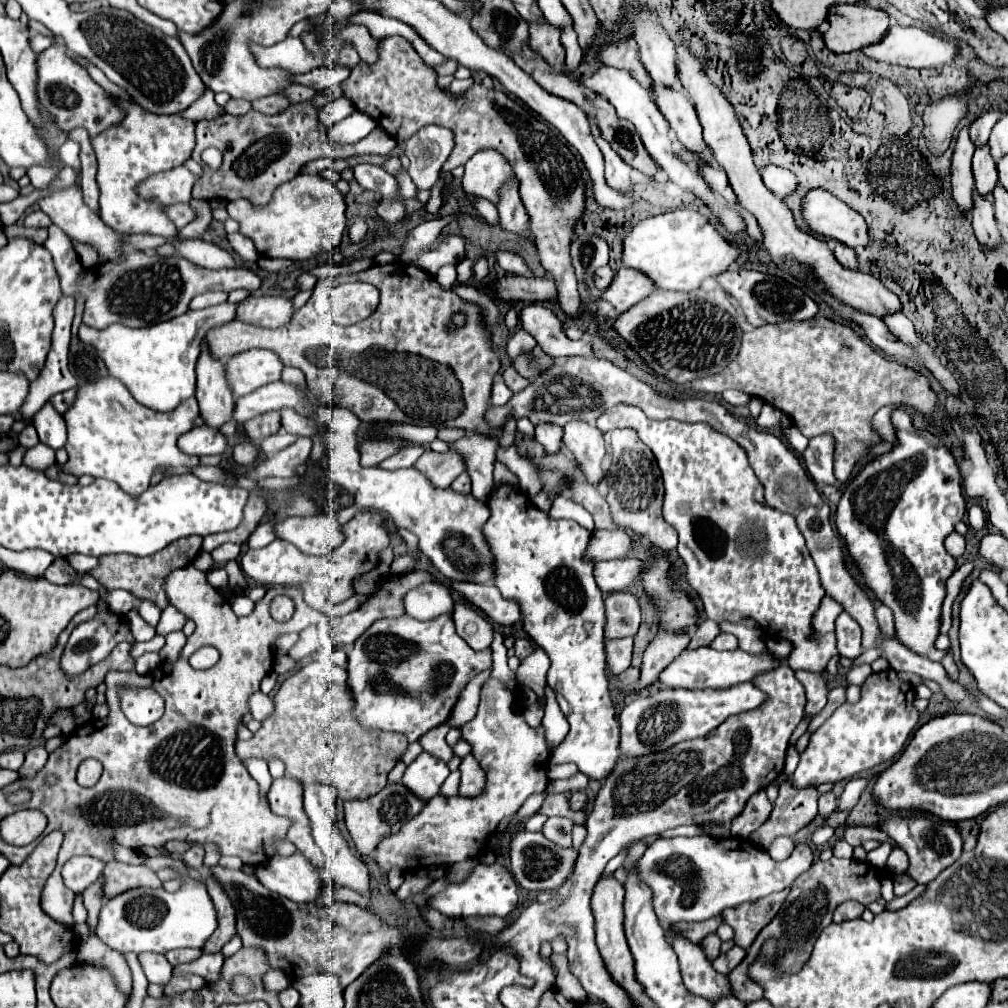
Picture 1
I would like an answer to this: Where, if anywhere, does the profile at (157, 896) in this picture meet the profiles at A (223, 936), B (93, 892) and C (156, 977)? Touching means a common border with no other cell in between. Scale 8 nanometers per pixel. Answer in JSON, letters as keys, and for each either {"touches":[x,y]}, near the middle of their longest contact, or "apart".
{"A":{"touches":[214,909]},"B":{"touches":[98,918]},"C":{"touches":[151,951]}}

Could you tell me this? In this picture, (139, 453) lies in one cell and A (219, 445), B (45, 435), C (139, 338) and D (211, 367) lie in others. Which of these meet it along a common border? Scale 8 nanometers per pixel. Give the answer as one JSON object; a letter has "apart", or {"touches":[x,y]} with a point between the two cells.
{"A":{"touches":[178,446]},"B":{"touches":[66,430]},"C":{"touches":[141,403]},"D":{"touches":[198,405]}}

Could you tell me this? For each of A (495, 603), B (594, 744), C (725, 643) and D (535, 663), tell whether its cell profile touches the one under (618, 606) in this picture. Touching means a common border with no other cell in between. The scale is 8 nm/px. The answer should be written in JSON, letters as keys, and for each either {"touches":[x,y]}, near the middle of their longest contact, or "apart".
{"A":"apart","B":{"touches":[605,617]},"C":"apart","D":"apart"}

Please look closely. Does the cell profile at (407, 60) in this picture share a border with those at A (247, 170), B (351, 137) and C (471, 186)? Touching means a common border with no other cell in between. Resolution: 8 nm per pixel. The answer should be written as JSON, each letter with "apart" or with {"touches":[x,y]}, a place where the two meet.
{"A":{"touches":[390,135]},"B":{"touches":[368,115]},"C":{"touches":[499,154]}}

